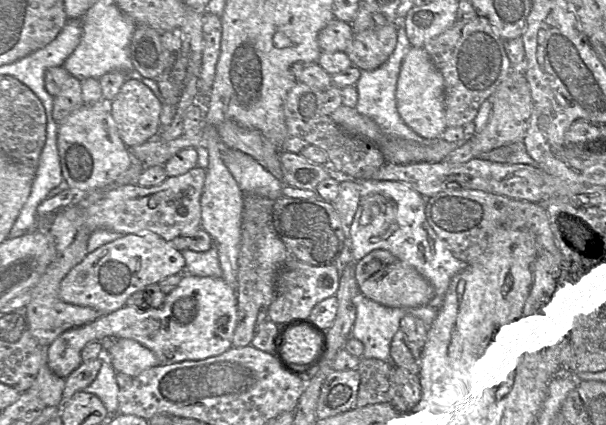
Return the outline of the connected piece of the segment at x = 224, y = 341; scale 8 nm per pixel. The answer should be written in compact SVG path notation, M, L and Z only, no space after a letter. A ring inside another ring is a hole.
M182 273L183 276L181 278L181 281L179 285L168 295L166 295L165 301L163 305L159 308L148 310L148 311L142 311L139 309L136 309L134 307L130 306L124 306L123 308L112 312L110 314L102 315L100 316L97 320L88 323L83 326L79 327L74 327L69 330L66 330L63 332L59 337L57 337L49 346L48 346L48 352L47 352L47 358L48 362L47 365L49 368L59 377L66 379L68 376L70 376L75 370L77 370L80 365L83 363L82 357L81 357L81 352L83 348L88 344L89 342L93 341L103 341L106 339L119 339L119 338L128 338L128 339L133 339L142 344L143 346L147 347L150 349L158 358L160 364L163 365L170 365L174 363L180 363L184 361L199 361L199 360L205 360L211 357L217 357L226 351L228 351L230 348L232 348L232 339L234 336L234 332L237 326L237 316L238 316L238 311L237 311L237 291L229 286L223 278L214 278L214 277L198 277L198 276L193 276L190 274ZM226 316L227 323L224 327L219 326L219 320L220 318Z

